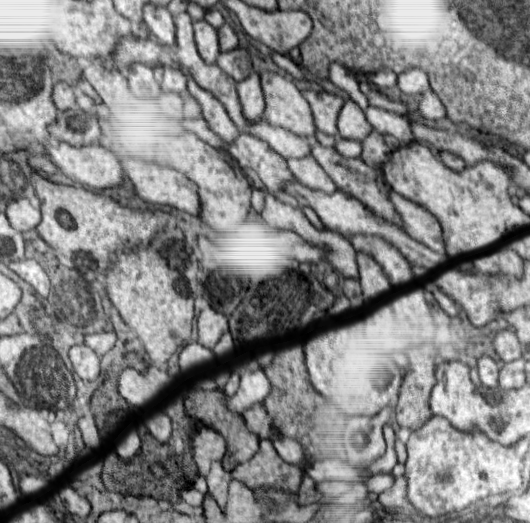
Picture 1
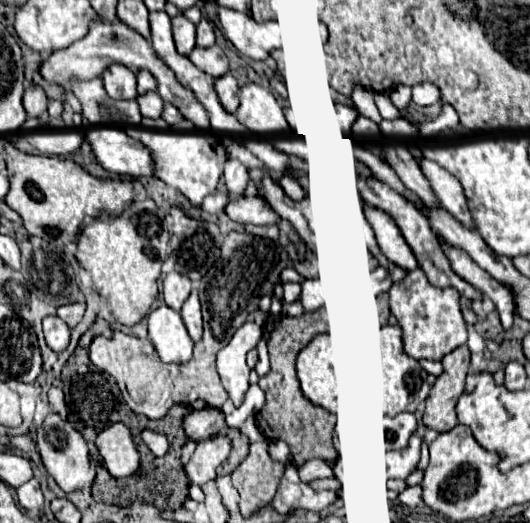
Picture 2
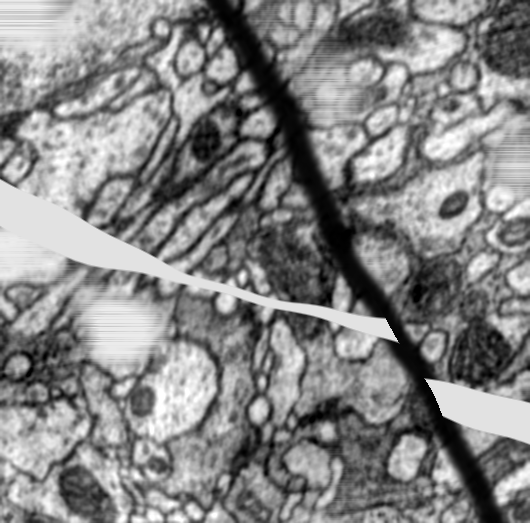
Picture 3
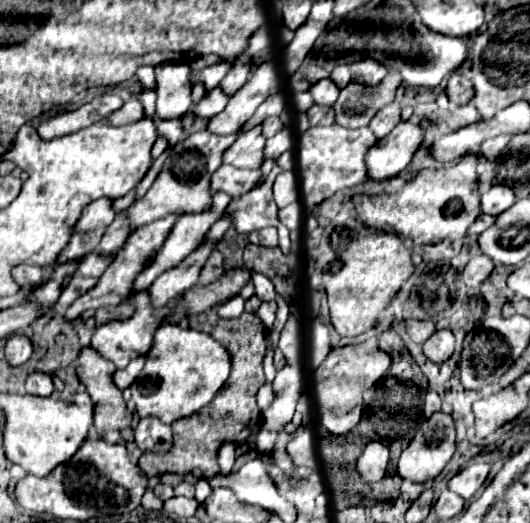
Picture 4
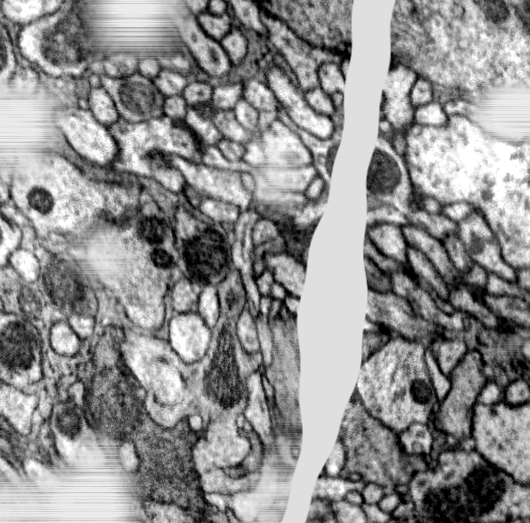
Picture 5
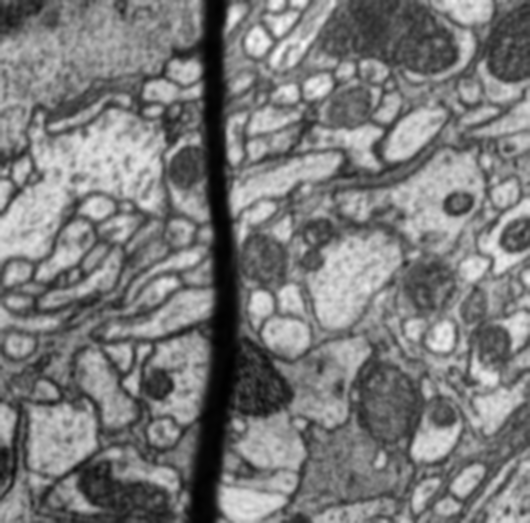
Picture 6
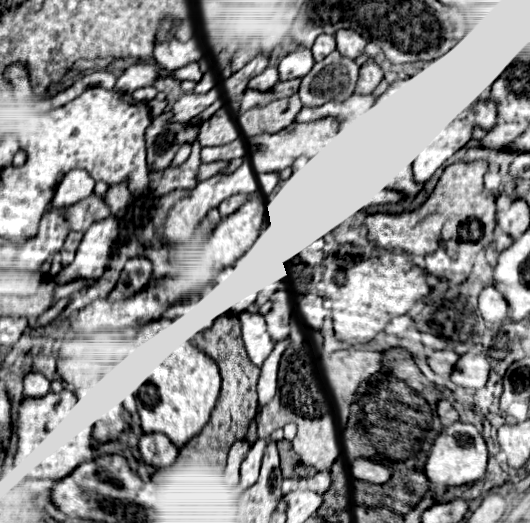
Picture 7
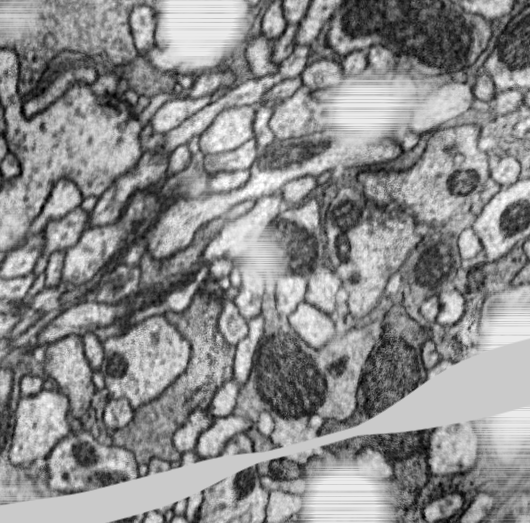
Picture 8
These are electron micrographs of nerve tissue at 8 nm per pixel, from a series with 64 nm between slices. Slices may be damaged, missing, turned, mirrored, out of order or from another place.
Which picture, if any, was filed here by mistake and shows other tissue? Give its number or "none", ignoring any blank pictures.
none

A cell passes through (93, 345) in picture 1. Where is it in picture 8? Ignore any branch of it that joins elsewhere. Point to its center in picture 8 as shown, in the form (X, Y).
(430, 308)

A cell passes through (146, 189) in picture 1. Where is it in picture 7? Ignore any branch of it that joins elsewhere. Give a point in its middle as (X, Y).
(444, 141)

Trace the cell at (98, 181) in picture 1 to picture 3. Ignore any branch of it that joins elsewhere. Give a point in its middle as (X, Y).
(437, 148)

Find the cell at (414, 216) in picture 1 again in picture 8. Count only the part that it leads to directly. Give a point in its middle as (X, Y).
(21, 263)

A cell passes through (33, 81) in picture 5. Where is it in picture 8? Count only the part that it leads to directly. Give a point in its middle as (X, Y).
(484, 91)

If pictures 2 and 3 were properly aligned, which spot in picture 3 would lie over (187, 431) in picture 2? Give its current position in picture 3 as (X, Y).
(338, 436)

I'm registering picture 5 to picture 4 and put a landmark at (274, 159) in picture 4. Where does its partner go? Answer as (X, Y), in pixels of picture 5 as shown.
(253, 157)

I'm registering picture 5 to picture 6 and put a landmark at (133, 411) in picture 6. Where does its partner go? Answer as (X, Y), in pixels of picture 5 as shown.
(445, 416)

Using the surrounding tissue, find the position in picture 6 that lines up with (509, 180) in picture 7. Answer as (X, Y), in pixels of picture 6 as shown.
(500, 157)

